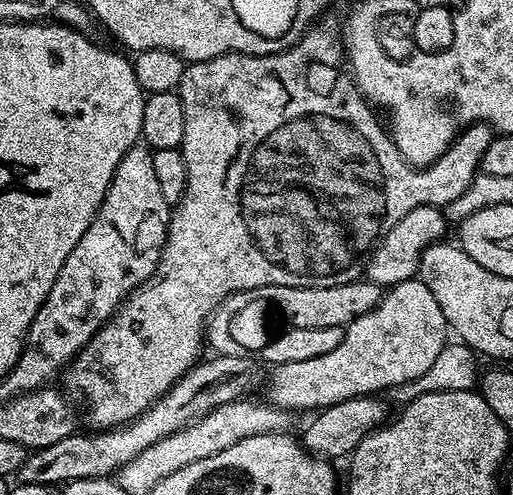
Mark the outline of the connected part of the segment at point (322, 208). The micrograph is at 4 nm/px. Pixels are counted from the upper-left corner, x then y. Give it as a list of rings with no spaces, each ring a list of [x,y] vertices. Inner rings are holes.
[[[320,16],[294,45],[290,45],[288,49],[282,49],[279,53],[270,53],[260,57],[248,53],[226,53],[213,59],[192,61],[184,68],[177,92],[181,99],[181,107],[185,111],[185,135],[181,152],[185,159],[187,182],[182,199],[179,200],[178,205],[174,206],[170,214],[169,228],[162,242],[164,245],[161,245],[159,266],[156,267],[153,276],[147,280],[147,284],[140,285],[120,305],[110,321],[100,327],[97,335],[89,339],[86,347],[71,360],[70,365],[61,374],[61,382],[63,381],[64,385],[62,388],[80,406],[87,405],[87,417],[91,420],[92,430],[102,431],[122,427],[137,415],[141,415],[149,406],[154,405],[157,399],[161,399],[161,395],[168,393],[177,383],[177,379],[186,375],[200,360],[199,352],[205,349],[205,334],[211,314],[232,293],[243,293],[247,289],[258,291],[266,285],[284,285],[304,289],[305,287],[333,287],[341,283],[358,281],[364,276],[367,260],[377,247],[377,243],[381,243],[381,239],[389,235],[389,231],[395,226],[397,219],[401,219],[401,215],[409,215],[413,205],[442,207],[453,203],[453,199],[459,198],[468,189],[469,183],[473,183],[473,179],[481,172],[485,151],[489,151],[489,143],[493,143],[497,135],[495,128],[492,125],[486,125],[484,121],[468,124],[464,128],[467,130],[464,133],[462,130],[452,141],[450,149],[442,153],[432,165],[412,168],[407,164],[401,151],[397,151],[388,130],[384,126],[382,129],[378,119],[371,114],[372,106],[360,93],[355,85],[354,77],[345,68],[340,18],[327,16]]]

